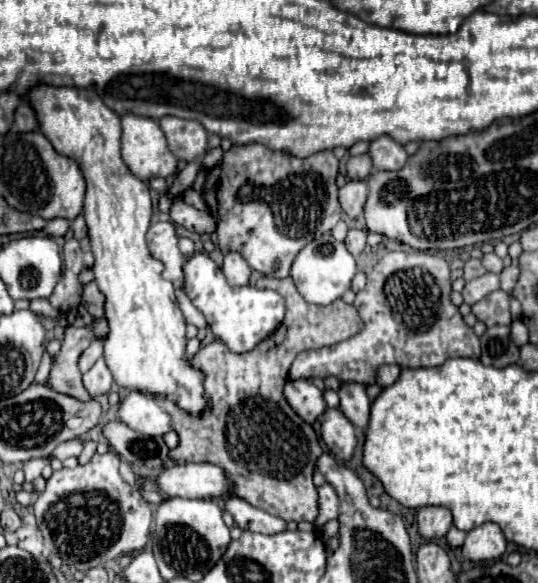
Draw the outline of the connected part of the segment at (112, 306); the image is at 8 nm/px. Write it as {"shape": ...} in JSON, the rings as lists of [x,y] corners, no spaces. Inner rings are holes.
{"shape":[[[37,86],[29,92],[29,100],[39,116],[39,126],[45,138],[53,148],[75,160],[85,182],[85,208],[83,216],[89,228],[91,252],[95,256],[93,274],[95,282],[105,296],[105,320],[109,324],[109,334],[105,340],[105,362],[113,372],[113,378],[119,386],[129,390],[143,390],[149,394],[163,394],[177,402],[187,412],[203,412],[207,400],[203,398],[203,374],[191,368],[189,362],[183,362],[185,354],[185,322],[183,314],[175,302],[175,290],[169,280],[163,278],[163,262],[153,258],[145,234],[151,224],[153,204],[149,196],[147,182],[141,182],[131,174],[121,158],[121,118],[103,104],[103,100],[93,92],[93,88],[55,88],[55,86]]]}

